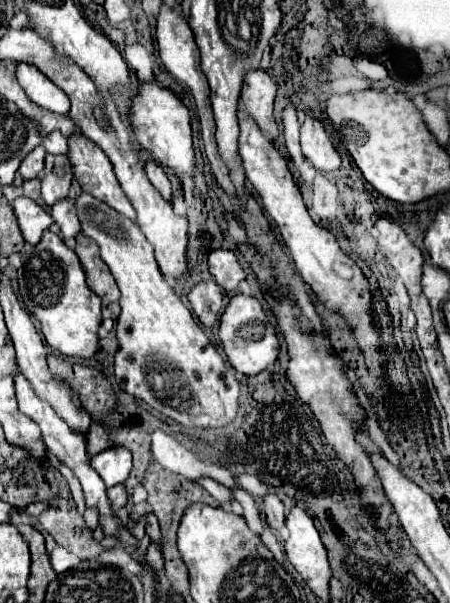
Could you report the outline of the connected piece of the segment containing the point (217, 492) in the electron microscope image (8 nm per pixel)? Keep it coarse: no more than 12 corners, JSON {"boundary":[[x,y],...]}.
{"boundary":[[209,477],[199,479],[221,505],[231,505],[233,491]]}

